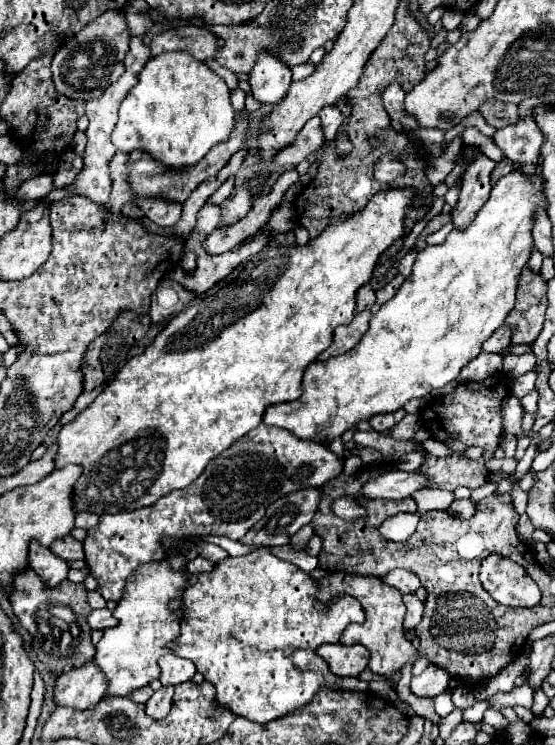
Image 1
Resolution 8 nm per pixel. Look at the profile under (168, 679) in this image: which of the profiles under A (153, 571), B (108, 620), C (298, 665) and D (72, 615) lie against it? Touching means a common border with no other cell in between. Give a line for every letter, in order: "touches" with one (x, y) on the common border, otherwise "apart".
A: touches (158, 663)
B: apart
C: touches (187, 659)
D: apart

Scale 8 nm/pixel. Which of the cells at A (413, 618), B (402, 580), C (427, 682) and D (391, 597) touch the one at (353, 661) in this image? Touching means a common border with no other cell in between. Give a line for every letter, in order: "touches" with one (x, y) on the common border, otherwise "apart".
A: apart
B: apart
C: apart
D: touches (361, 645)

